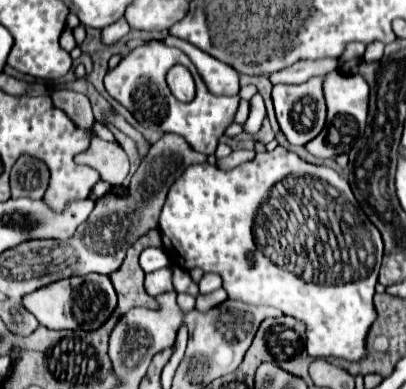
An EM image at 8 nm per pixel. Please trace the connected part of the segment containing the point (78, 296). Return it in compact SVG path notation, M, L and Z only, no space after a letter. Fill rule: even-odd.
M88 274L58 280L22 298L22 304L36 316L36 320L50 330L98 330L116 310L116 292L108 276Z

